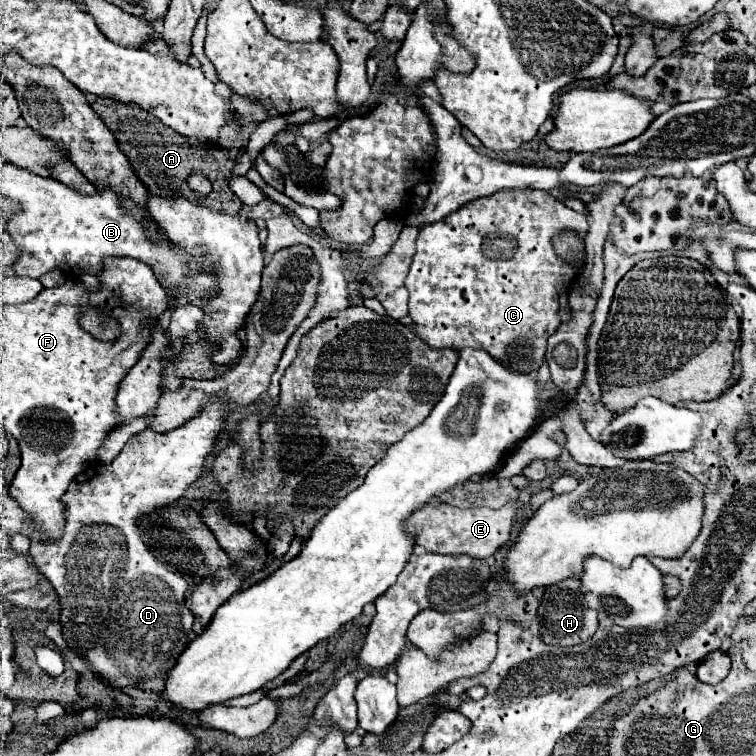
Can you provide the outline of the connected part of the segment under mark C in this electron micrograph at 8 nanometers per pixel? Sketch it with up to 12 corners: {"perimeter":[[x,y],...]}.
{"perimeter":[[499,190],[419,230],[431,348],[541,366],[585,214]]}

